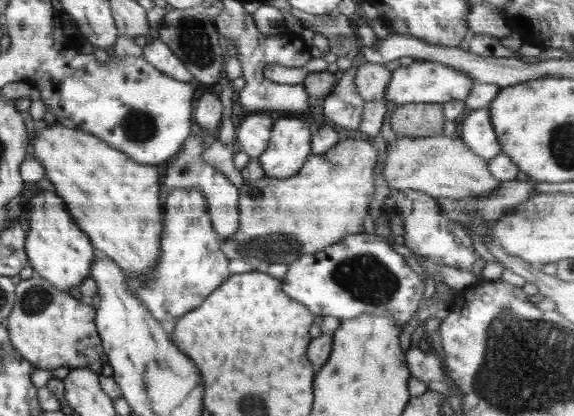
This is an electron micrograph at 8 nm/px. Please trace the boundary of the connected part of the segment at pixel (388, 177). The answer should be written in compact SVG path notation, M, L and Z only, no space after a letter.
M458 136L399 137L386 144L383 180L394 192L419 190L433 198L464 199L493 194L500 181L491 176L488 161L471 151Z

